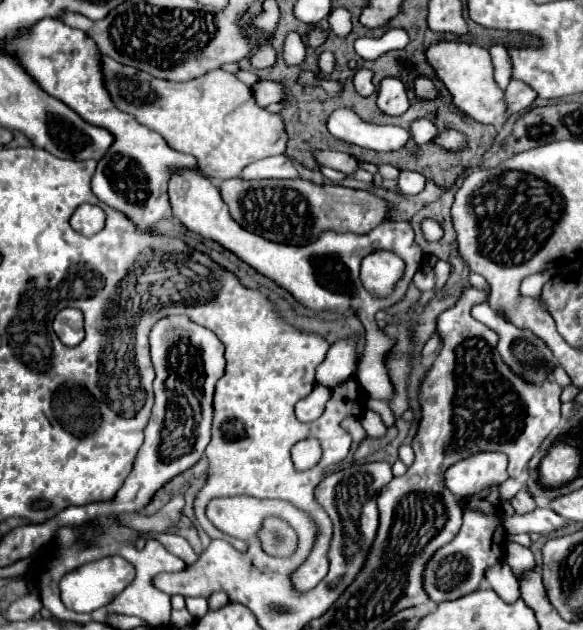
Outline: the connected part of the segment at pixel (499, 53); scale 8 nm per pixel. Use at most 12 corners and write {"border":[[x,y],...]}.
{"border":[[498,42],[490,46],[494,78],[506,90],[512,76],[508,50]]}

